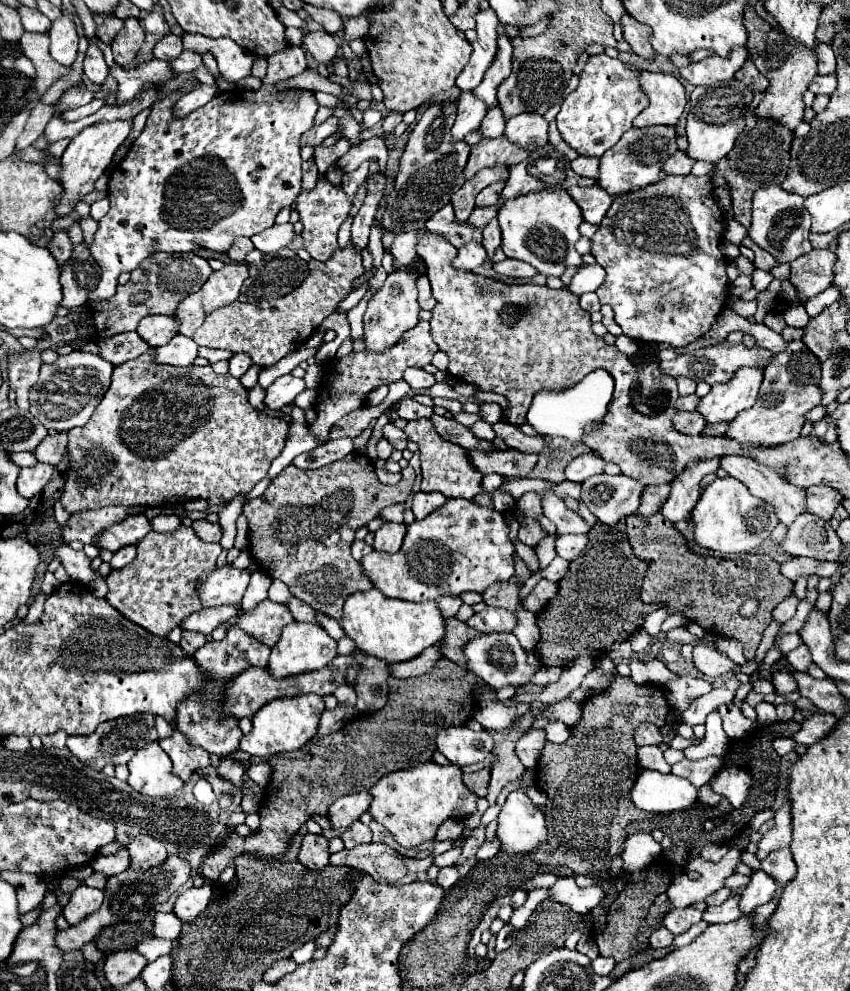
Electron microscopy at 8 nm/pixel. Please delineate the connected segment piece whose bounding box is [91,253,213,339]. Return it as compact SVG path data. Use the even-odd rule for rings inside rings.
M155 253L143 259L143 263L131 273L131 279L125 285L119 285L117 293L111 299L99 305L91 305L99 339L135 331L137 323L147 315L175 315L177 303L187 295L199 291L211 275L213 269L207 259L195 253Z

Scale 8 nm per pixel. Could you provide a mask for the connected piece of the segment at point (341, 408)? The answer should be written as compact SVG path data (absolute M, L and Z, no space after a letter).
M419 321L411 331L407 331L407 335L391 351L383 351L379 355L373 355L369 351L347 355L345 359L341 359L337 363L337 371L341 373L341 377L331 377L331 373L327 371L325 379L321 381L321 399L315 403L317 419L311 425L311 431L325 441L327 439L327 431L341 417L345 417L351 411L359 409L365 403L369 391L373 391L379 385L387 385L391 381L399 381L407 367L425 367L427 363L431 363L435 353L437 353L437 345L435 345L435 341L431 337L431 327L429 327L427 321Z

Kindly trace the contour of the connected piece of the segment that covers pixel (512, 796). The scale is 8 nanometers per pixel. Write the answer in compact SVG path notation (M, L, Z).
M534 771L527 772L524 782L519 789L515 789L513 793L509 793L499 817L497 817L497 839L501 843L499 851L505 855L529 855L535 849L539 849L541 845L545 845L549 841L549 831L547 831L547 823L543 813L537 813L537 807L533 805L533 801L527 797L527 789L533 785L535 781Z

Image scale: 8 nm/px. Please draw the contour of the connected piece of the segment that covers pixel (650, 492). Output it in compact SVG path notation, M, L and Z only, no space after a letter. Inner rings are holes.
M647 485L643 489L643 499L641 499L641 507L639 507L639 515L649 517L661 511L663 503L667 501L671 491L671 485Z

